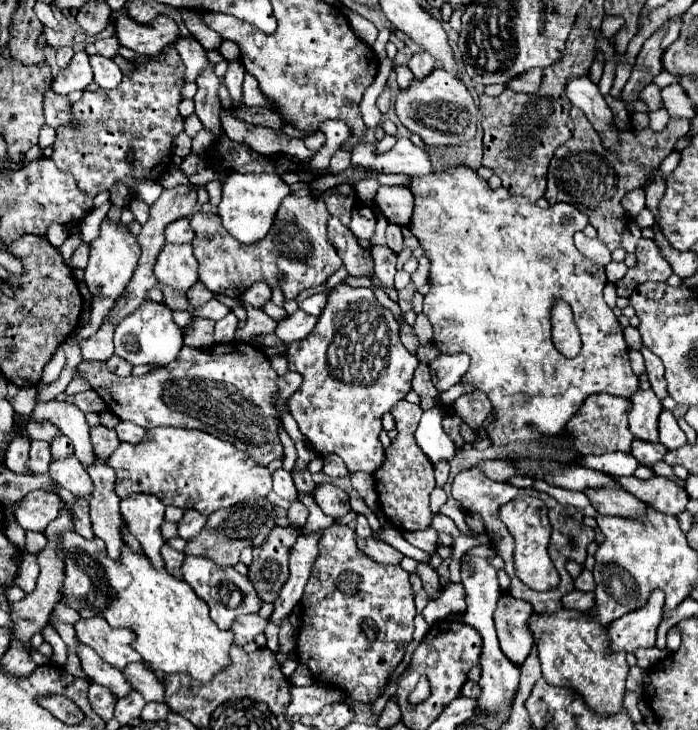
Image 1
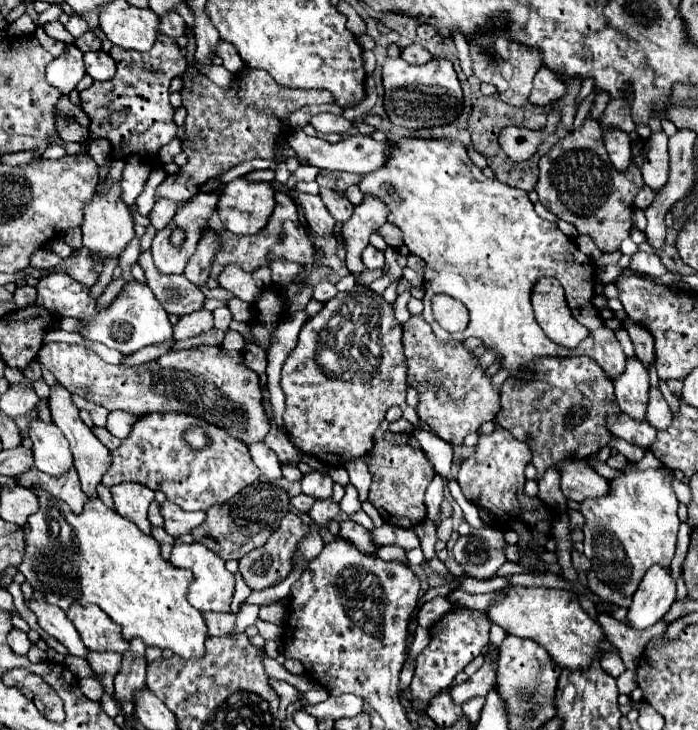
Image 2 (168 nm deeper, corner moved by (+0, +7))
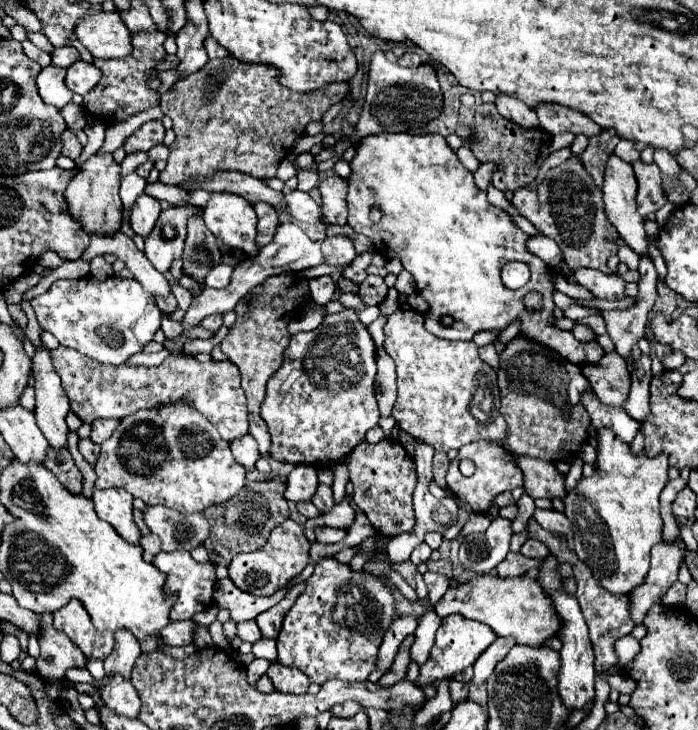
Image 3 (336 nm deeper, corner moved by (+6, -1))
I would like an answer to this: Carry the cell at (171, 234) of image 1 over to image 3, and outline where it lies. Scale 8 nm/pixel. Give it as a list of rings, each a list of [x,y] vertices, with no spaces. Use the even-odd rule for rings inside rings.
[[[141,195],[131,211],[131,229],[137,235],[147,237],[155,227],[159,215],[161,215],[161,203],[149,195]]]

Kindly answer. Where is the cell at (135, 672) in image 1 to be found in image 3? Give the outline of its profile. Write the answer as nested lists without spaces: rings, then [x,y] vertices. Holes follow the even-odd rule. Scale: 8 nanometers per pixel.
[[[43,613],[43,631],[39,635],[41,655],[37,659],[37,673],[43,675],[43,679],[57,679],[61,681],[65,677],[65,671],[69,667],[85,667],[87,657],[81,653],[81,649],[67,639],[61,631],[55,631],[53,627],[53,615]]]

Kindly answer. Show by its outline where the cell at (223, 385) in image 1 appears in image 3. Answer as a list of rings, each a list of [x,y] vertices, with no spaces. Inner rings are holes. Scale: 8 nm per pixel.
[[[57,347],[51,351],[53,367],[61,377],[61,385],[69,397],[71,411],[85,423],[95,419],[123,419],[141,409],[157,409],[167,403],[185,401],[193,405],[225,441],[233,441],[249,433],[249,411],[241,389],[239,369],[231,361],[199,363],[191,355],[173,353],[157,367],[103,365],[75,349]]]

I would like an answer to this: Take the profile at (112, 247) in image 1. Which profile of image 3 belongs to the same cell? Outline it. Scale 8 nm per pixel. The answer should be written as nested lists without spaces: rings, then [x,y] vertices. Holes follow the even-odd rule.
[[[93,155],[83,167],[77,167],[79,173],[65,189],[65,199],[69,203],[71,217],[81,225],[81,229],[89,235],[113,237],[121,229],[121,209],[123,203],[119,199],[119,171],[121,167],[113,161],[113,155]]]

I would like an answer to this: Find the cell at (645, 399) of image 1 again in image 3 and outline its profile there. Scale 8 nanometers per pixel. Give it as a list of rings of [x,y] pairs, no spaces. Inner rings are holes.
[[[615,351],[605,353],[599,363],[585,363],[583,373],[587,373],[593,393],[599,397],[601,403],[623,409],[631,389],[631,373],[625,359],[619,359]]]

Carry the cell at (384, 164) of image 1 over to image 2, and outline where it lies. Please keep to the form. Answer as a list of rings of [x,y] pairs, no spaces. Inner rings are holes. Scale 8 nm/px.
[[[295,129],[289,137],[289,143],[299,157],[307,159],[311,165],[315,165],[319,169],[351,171],[351,173],[359,173],[359,175],[367,175],[367,173],[379,169],[385,163],[385,151],[387,151],[385,141],[373,141],[367,135],[355,135],[355,137],[347,137],[347,139],[339,141],[339,143],[327,143],[319,137],[305,135],[303,129]]]

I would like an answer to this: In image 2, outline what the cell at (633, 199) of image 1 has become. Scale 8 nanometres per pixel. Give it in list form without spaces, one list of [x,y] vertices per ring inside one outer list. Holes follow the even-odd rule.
[[[643,185],[641,191],[639,191],[637,197],[635,197],[635,207],[637,207],[637,209],[647,209],[647,207],[653,203],[653,199],[655,199],[653,189],[647,187],[647,185]]]

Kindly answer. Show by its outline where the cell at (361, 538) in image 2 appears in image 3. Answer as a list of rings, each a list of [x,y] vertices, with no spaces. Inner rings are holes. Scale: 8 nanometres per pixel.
[[[317,527],[315,535],[317,535],[319,543],[339,543],[339,541],[345,539],[347,531],[345,529],[337,529],[337,527]]]

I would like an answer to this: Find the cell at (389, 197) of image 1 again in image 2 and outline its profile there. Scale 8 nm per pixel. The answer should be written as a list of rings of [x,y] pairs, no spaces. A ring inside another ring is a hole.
[[[365,197],[361,205],[353,209],[353,215],[343,223],[341,239],[345,245],[347,267],[353,275],[359,275],[365,265],[361,263],[361,253],[369,245],[369,237],[387,221],[387,207],[375,197]]]

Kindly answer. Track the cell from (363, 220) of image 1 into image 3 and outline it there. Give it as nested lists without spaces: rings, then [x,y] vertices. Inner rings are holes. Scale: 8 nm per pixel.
[[[293,191],[287,195],[287,207],[291,205],[291,215],[301,223],[325,223],[321,205],[305,191]]]

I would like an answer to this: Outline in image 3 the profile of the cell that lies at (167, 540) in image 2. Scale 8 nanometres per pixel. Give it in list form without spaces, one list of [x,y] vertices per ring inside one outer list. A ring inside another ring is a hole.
[[[143,535],[139,545],[141,545],[143,551],[145,551],[145,553],[143,553],[143,559],[145,559],[147,563],[151,563],[153,557],[161,551],[161,539],[159,539],[157,535]]]

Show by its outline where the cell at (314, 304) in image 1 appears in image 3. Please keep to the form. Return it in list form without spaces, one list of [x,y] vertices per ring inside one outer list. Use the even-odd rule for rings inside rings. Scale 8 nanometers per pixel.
[[[315,277],[315,279],[309,279],[309,295],[311,299],[317,303],[317,305],[325,305],[333,299],[335,295],[335,281],[333,277]]]

